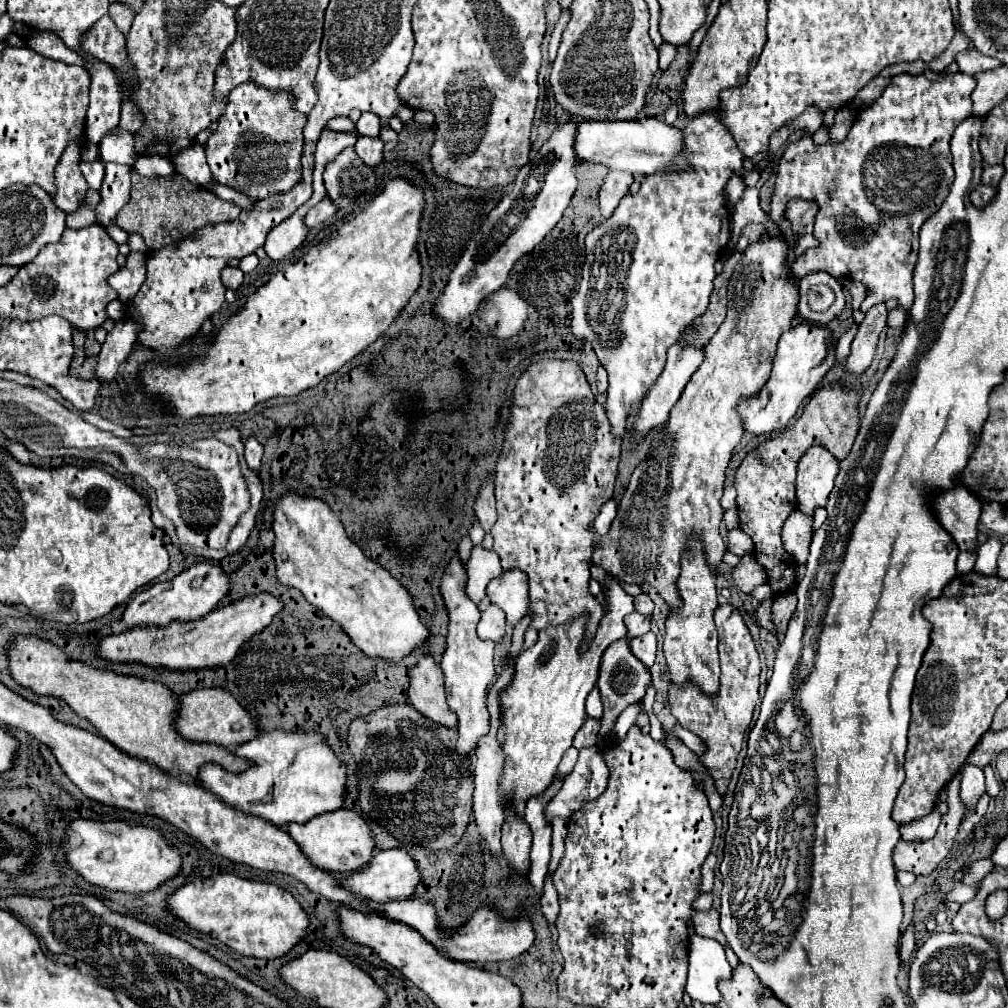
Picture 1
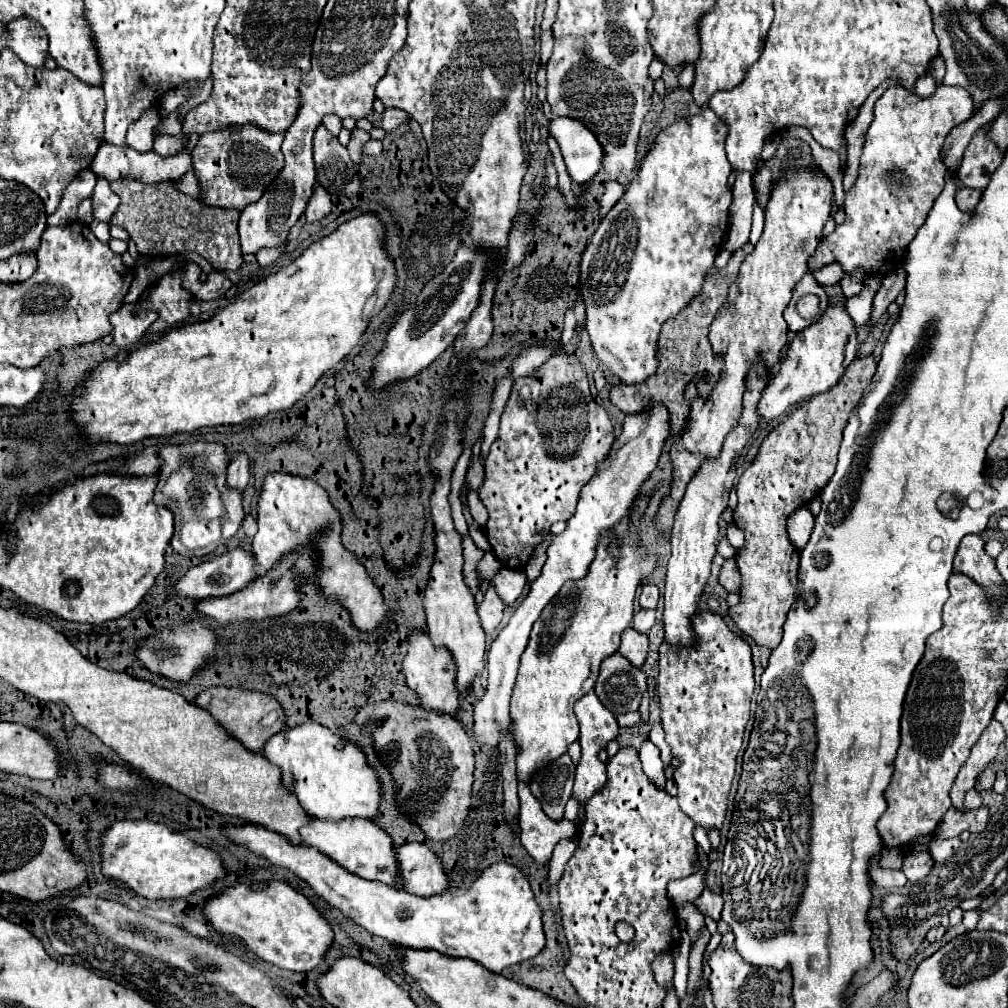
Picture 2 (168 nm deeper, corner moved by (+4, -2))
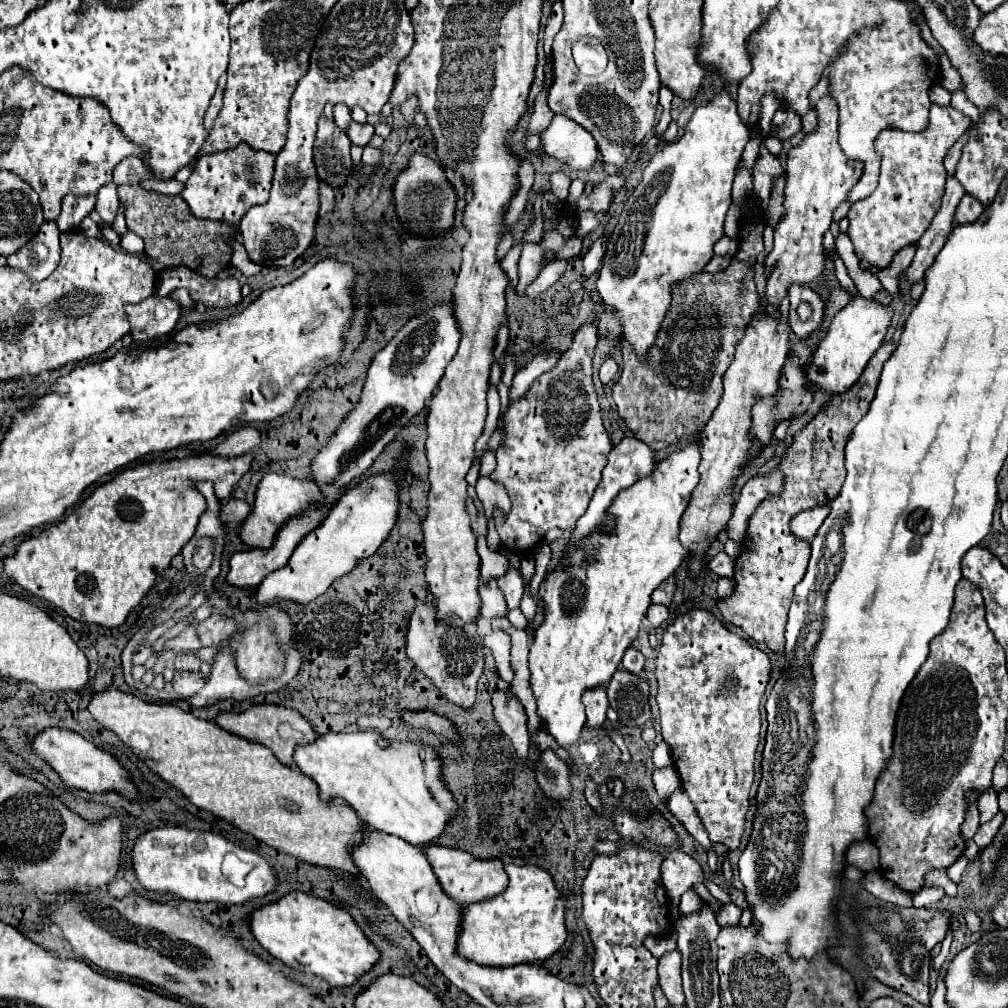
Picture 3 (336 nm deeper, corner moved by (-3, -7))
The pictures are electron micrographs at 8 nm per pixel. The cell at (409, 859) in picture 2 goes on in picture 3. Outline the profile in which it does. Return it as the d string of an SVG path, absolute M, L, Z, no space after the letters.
M428 846L424 850L428 862L432 864L434 876L438 878L442 890L448 894L450 900L466 906L472 902L480 902L486 898L492 898L500 892L504 892L504 888L508 886L508 876L504 872L504 864L500 860L480 860L474 858L472 854L466 854L462 850L454 850L454 848L444 848L444 846Z

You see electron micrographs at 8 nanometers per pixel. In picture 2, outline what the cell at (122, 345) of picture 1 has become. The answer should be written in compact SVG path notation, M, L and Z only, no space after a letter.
M123 303L123 307L111 313L115 345L125 347L125 345L137 343L155 319L157 319L157 313L143 311L141 305L137 303Z

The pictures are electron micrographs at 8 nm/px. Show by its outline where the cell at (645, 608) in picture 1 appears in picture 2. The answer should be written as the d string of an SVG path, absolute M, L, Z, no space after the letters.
M647 583L643 585L641 597L639 597L639 605L645 609L655 609L659 603L659 587L655 583Z

